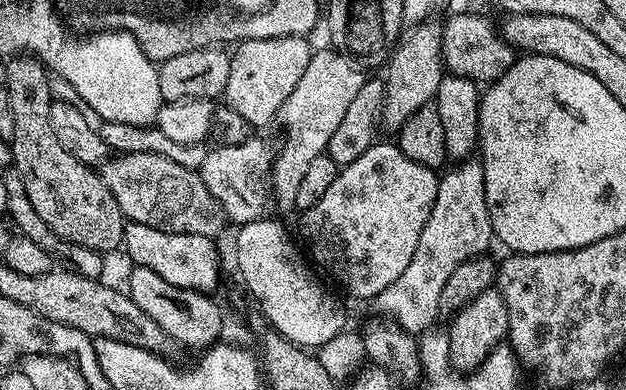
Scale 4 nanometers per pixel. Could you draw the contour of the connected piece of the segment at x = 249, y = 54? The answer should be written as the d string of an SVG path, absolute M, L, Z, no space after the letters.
M279 37L278 39L254 39L242 41L231 50L230 79L224 88L223 100L242 119L254 127L275 122L280 115L282 103L294 91L298 79L306 71L314 49L303 37Z

